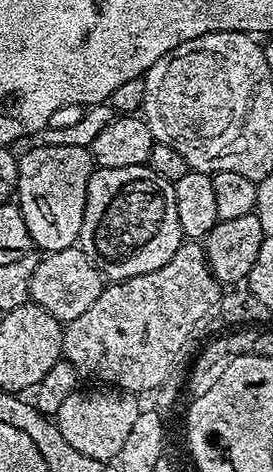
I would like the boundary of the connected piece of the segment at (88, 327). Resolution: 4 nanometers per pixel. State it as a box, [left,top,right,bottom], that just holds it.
[62,243,221,395]

